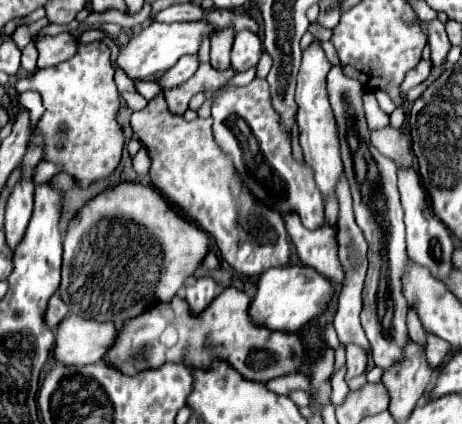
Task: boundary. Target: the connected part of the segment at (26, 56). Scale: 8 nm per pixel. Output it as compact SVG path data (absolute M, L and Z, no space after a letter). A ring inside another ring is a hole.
M31 41L25 49L21 50L21 67L27 71L27 73L33 73L37 67L35 67L35 55L37 55L37 47L35 42Z

